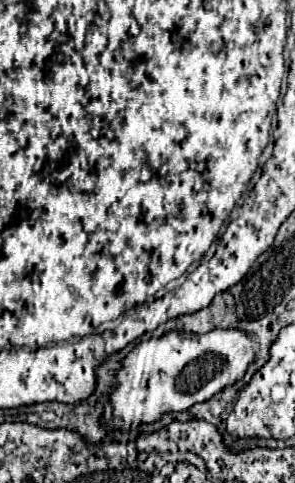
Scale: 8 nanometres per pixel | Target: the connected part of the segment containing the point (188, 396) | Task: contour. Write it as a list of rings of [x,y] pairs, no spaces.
[[[213,329],[205,335],[169,331],[161,337],[141,341],[125,357],[125,367],[117,373],[119,387],[107,403],[115,415],[109,427],[129,429],[139,423],[153,423],[163,413],[185,411],[195,403],[203,403],[241,381],[253,361],[255,341],[245,329]]]

